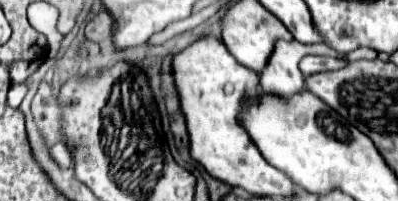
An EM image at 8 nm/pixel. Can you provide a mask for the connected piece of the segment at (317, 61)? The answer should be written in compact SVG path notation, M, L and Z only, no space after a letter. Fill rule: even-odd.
M307 55L299 61L299 69L305 77L309 77L311 73L319 73L319 71L329 71L329 69L341 69L343 65L347 65L341 59L335 57L321 57L321 55Z

